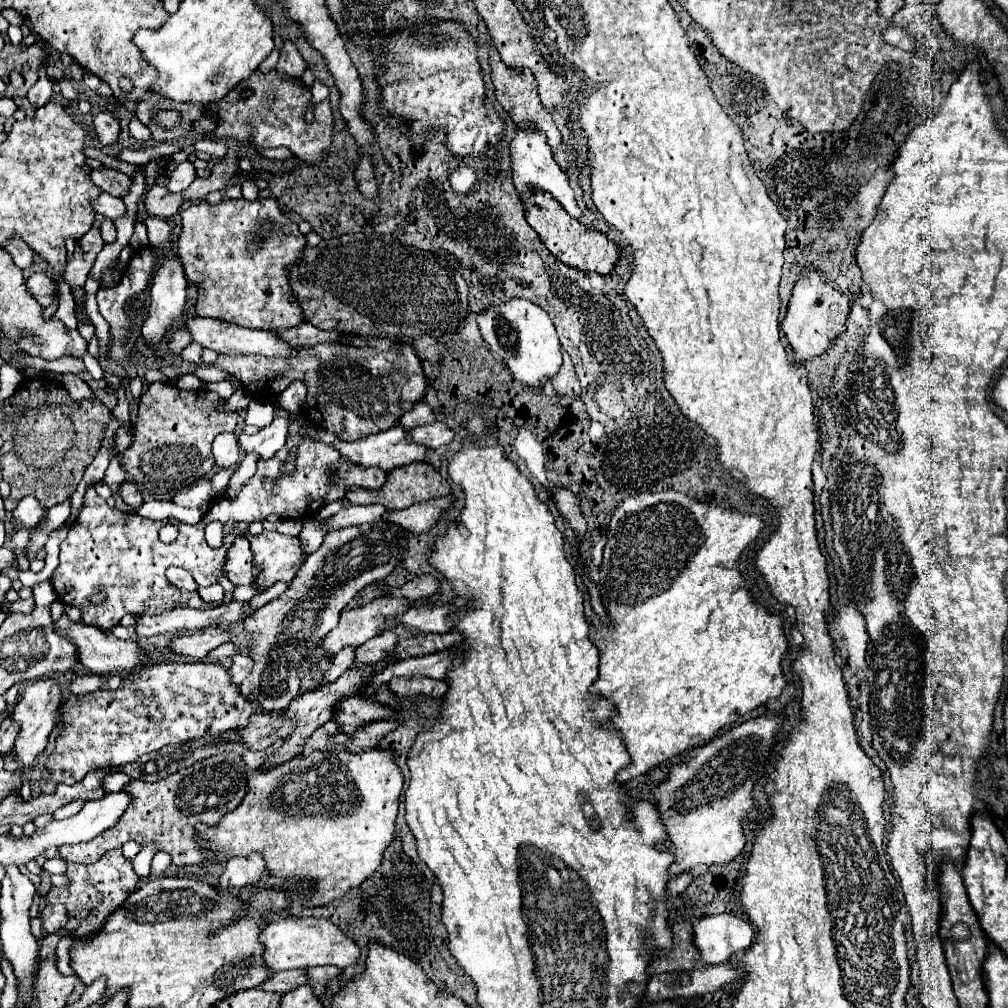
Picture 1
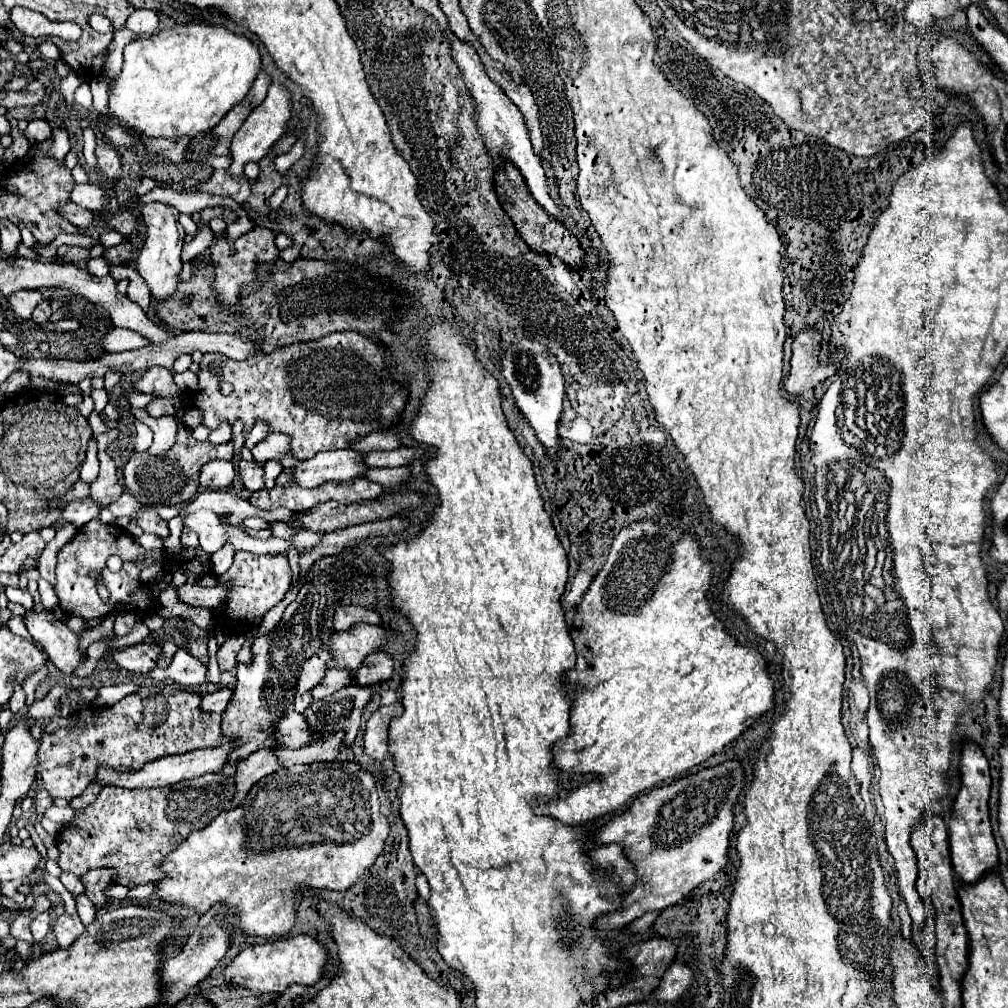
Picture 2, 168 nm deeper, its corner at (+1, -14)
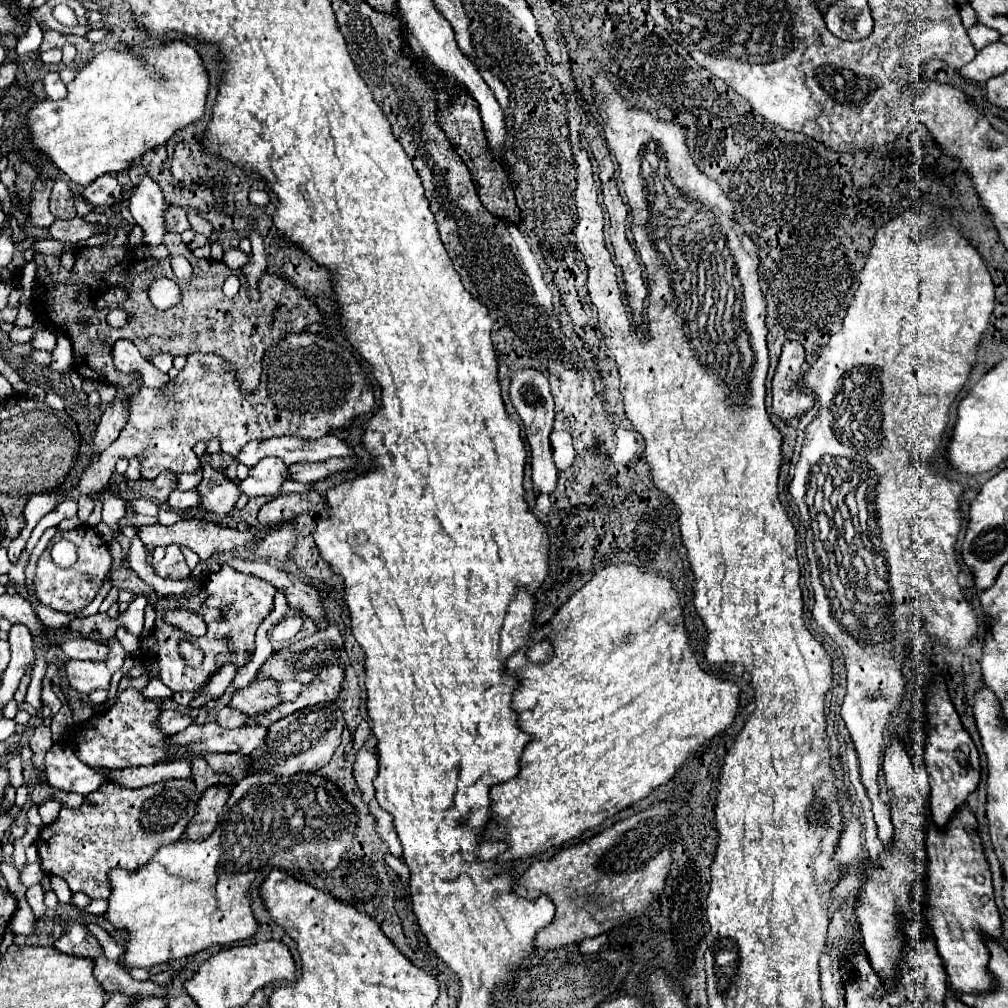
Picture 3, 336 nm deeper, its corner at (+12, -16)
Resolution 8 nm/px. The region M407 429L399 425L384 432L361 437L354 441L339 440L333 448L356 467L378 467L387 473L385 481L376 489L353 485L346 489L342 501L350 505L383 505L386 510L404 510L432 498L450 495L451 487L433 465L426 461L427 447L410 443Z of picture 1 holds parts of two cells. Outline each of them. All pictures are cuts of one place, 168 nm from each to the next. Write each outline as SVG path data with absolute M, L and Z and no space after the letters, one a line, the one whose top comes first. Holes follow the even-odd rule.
M396 425L384 432L364 436L354 441L339 440L333 444L333 448L356 467L378 467L388 473L392 468L405 466L410 462L426 461L427 447L410 443L409 439L406 439L407 432L407 429Z
M419 461L392 468L379 488L367 489L353 485L346 489L342 501L350 505L383 505L386 510L404 510L419 502L450 495L450 492L449 483L439 471L427 461Z

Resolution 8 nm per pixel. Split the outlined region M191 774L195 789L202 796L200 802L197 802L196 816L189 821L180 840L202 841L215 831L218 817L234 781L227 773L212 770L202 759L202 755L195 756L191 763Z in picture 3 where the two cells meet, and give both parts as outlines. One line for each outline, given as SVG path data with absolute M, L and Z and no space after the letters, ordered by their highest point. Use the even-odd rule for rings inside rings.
M202 755L195 756L191 763L191 774L195 789L201 795L213 786L232 787L234 784L233 778L227 773L212 770L209 764L206 764L205 760L202 759Z
M213 786L208 788L197 802L197 813L189 821L180 840L206 840L215 831L218 817L230 794L230 787Z

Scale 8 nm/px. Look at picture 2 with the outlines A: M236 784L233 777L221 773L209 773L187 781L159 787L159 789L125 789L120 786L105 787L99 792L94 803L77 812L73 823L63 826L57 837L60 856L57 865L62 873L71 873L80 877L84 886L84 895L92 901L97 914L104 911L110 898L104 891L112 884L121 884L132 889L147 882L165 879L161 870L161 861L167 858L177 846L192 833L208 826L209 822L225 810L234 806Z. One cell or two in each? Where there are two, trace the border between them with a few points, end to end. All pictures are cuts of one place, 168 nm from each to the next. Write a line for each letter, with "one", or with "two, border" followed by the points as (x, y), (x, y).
A: two, border (80, 877), (90, 869), (110, 868), (112, 870), (112, 878), (117, 883)

